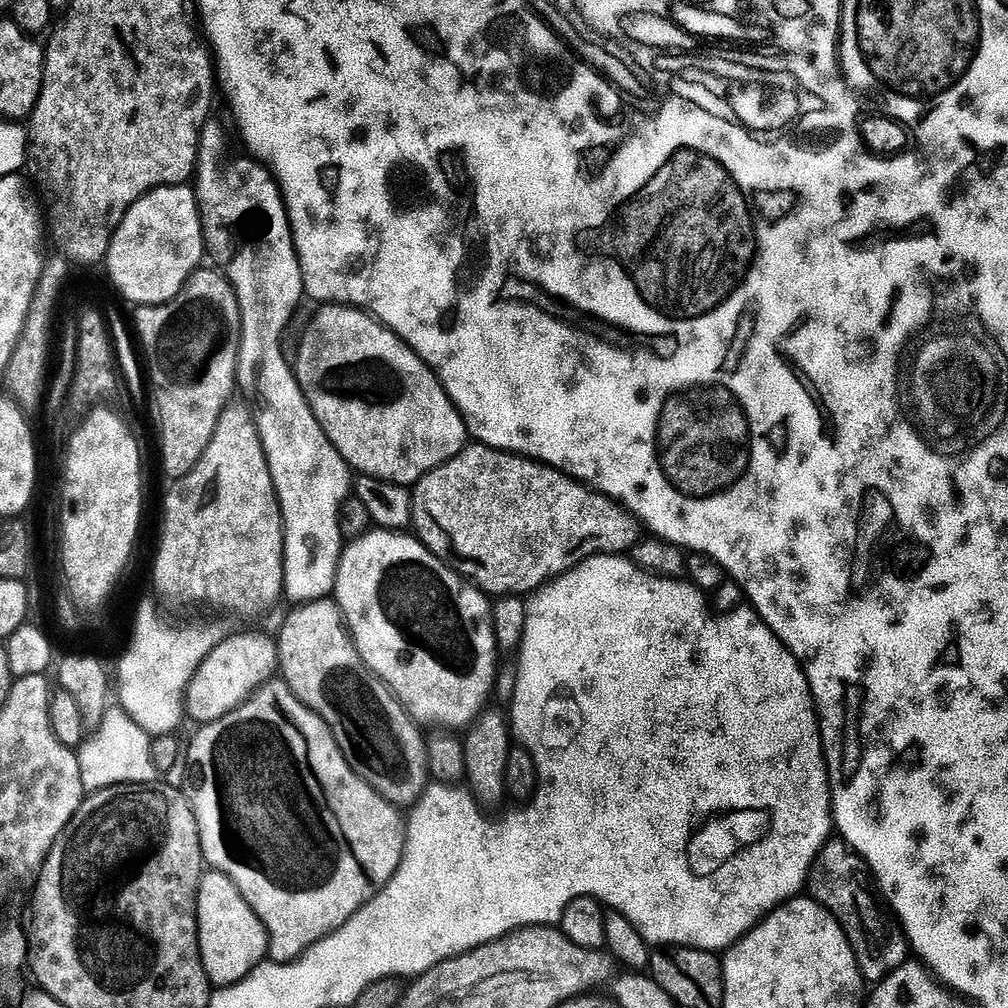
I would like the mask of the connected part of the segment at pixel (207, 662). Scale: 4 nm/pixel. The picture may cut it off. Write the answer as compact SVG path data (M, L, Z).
M232 636L229 640L221 639L213 648L212 653L200 663L200 668L194 674L194 678L188 683L188 695L186 697L186 716L189 721L211 722L226 718L232 712L237 711L244 701L257 692L263 684L267 684L278 672L277 643L262 636Z

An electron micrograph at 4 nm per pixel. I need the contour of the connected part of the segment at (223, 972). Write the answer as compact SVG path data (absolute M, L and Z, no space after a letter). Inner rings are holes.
M205 871L196 895L196 921L200 927L200 957L209 980L217 989L246 979L269 955L270 941L263 922L226 874Z

